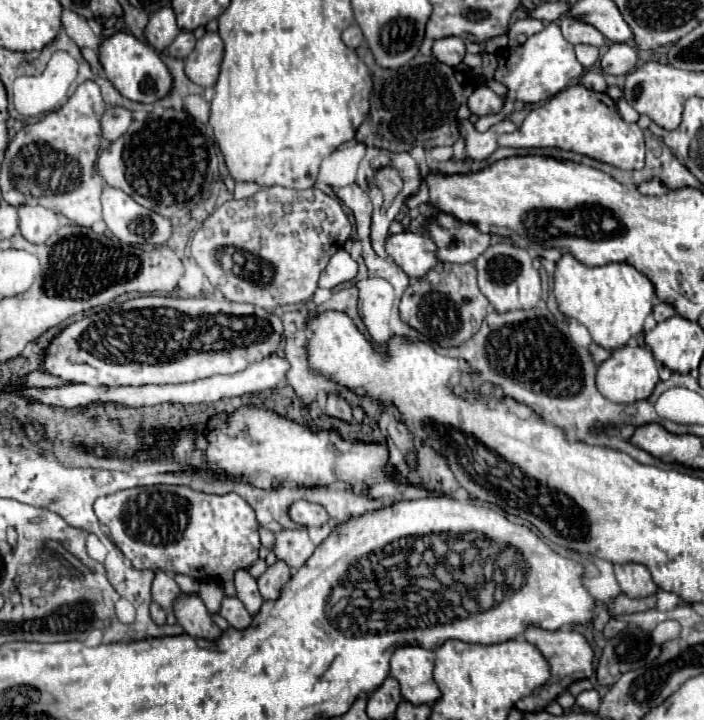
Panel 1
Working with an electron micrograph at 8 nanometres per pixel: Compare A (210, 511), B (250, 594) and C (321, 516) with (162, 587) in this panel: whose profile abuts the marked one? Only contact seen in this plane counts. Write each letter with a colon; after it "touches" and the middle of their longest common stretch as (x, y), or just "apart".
A: touches (164, 570)
B: apart
C: apart

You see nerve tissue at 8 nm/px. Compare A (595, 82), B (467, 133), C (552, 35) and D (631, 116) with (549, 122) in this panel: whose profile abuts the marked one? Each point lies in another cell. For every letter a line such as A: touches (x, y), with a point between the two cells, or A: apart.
A: touches (589, 87)
B: touches (503, 134)
C: touches (554, 95)
D: touches (621, 116)

